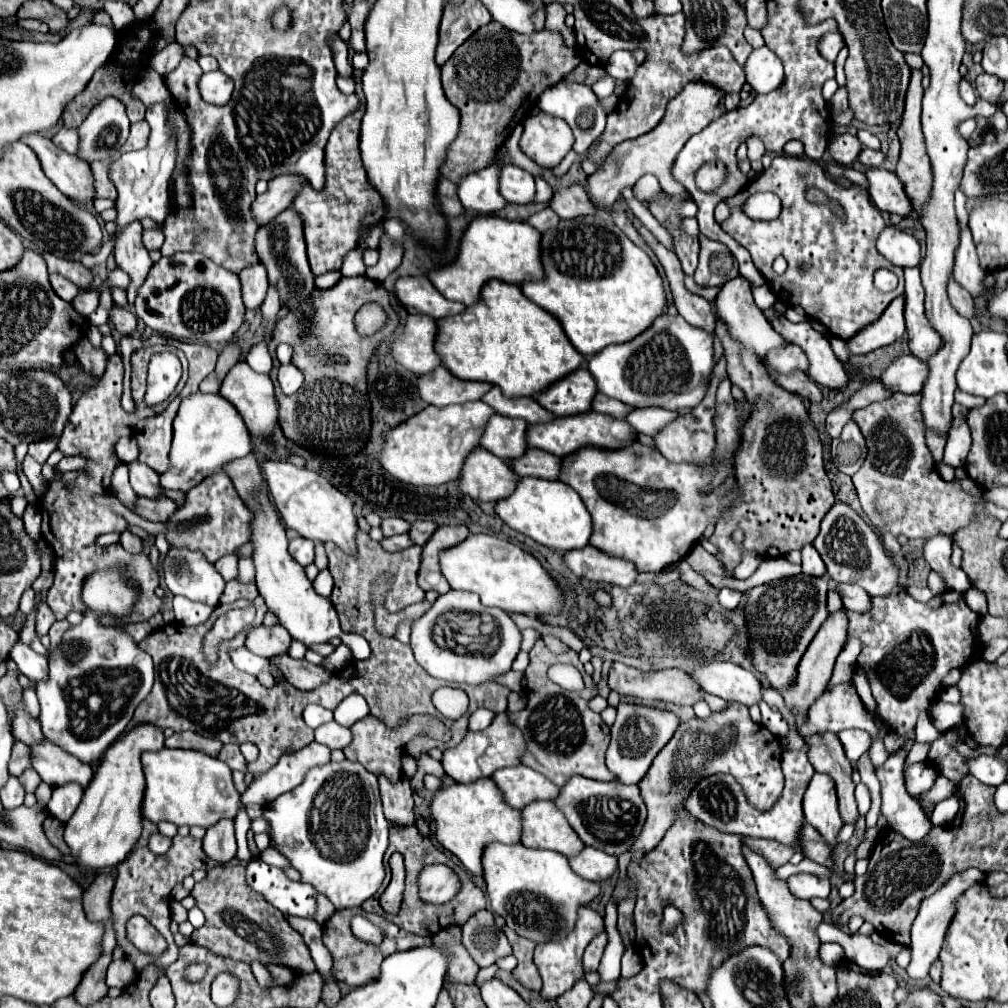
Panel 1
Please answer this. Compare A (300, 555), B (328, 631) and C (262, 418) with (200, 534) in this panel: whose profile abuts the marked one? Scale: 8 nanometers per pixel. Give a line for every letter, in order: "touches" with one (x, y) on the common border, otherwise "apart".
A: apart
B: touches (252, 527)
C: apart

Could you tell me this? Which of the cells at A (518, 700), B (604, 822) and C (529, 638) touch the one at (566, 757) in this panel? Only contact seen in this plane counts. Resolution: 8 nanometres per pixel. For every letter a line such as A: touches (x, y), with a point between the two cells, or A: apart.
A: touches (523, 707)
B: touches (586, 777)
C: touches (534, 644)

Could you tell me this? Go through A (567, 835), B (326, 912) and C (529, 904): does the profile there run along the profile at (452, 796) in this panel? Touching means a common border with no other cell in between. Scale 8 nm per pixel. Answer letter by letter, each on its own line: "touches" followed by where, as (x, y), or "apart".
A: touches (520, 824)
B: apart
C: touches (489, 843)

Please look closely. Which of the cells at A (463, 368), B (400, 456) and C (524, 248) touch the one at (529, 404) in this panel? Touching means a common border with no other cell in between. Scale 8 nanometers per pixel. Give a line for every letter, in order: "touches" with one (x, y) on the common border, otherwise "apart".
A: touches (510, 396)
B: touches (487, 404)
C: apart

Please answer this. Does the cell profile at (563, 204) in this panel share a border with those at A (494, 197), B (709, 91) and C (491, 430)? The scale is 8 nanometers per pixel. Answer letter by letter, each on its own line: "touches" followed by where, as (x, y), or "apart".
A: apart
B: touches (589, 199)
C: apart

